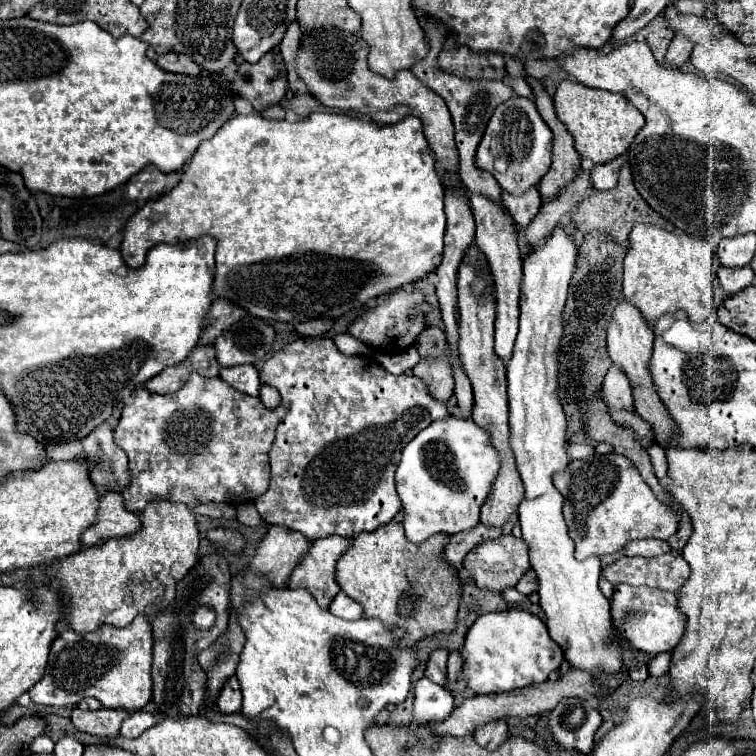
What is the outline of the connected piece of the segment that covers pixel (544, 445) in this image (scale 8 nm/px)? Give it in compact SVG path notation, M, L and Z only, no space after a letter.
M553 229L543 247L535 247L535 251L523 261L523 283L521 283L521 317L519 317L519 333L517 343L513 347L513 357L507 363L507 383L509 383L509 447L517 459L517 471L521 475L525 487L525 501L519 507L519 523L523 529L523 541L529 547L531 567L539 577L539 605L547 615L549 637L563 649L565 659L571 667L579 667L581 671L619 671L623 667L621 647L615 643L615 633L609 615L609 601L597 587L601 577L601 561L599 557L577 561L573 557L573 541L567 535L567 525L563 519L563 495L553 485L553 475L567 469L571 463L567 455L567 421L563 415L563 407L559 407L557 391L557 375L559 361L555 359L559 351L559 343L563 339L563 309L567 301L567 289L571 275L575 271L577 259L575 241L563 231Z

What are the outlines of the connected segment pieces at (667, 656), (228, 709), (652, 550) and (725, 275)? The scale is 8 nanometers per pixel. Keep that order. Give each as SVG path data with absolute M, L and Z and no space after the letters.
M659 653L651 659L651 663L647 665L649 667L649 675L653 677L661 677L667 673L669 669L669 661L671 661L671 653Z
M231 675L231 679L227 679L227 687L223 687L223 691L219 691L217 709L221 713L239 713L241 711L241 689L239 689L239 681L235 675Z
M639 539L639 541L631 541L625 547L625 555L629 557L657 557L663 553L669 553L671 547L667 545L667 541L661 539Z
M749 265L745 267L719 267L717 277L721 281L721 287L725 289L727 295L735 295L755 283L755 275Z

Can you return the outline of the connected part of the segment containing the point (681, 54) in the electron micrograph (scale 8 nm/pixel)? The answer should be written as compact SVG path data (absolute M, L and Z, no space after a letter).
M673 37L665 55L665 65L679 69L689 59L689 53L691 53L691 43L685 37Z

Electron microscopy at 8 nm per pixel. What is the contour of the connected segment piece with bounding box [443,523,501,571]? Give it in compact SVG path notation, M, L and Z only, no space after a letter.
M477 525L473 529L467 529L463 533L457 533L453 537L449 537L449 543L445 545L443 549L443 557L449 565L455 567L455 571L461 571L461 563L463 563L463 557L473 549L477 547L479 543L483 541L489 541L489 539L495 539L495 537L501 537L501 529L499 527L485 527L485 525Z

